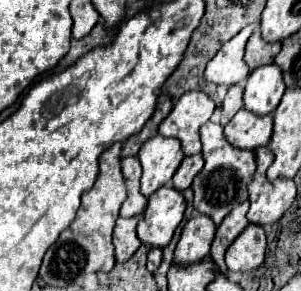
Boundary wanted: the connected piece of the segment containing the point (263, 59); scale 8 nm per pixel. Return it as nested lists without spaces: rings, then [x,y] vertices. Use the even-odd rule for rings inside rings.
[[[256,29],[252,33],[252,37],[248,39],[248,47],[246,47],[246,63],[250,69],[256,69],[260,65],[268,65],[268,63],[274,63],[274,57],[278,55],[280,51],[280,43],[268,43],[262,39],[260,35],[260,29]]]

